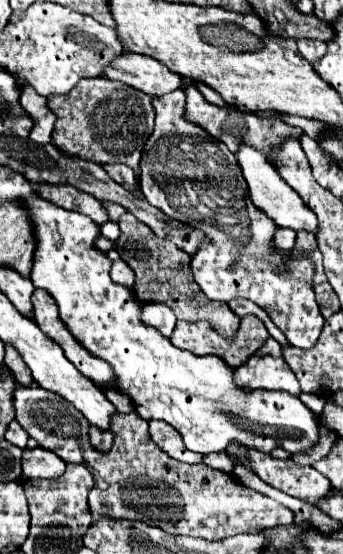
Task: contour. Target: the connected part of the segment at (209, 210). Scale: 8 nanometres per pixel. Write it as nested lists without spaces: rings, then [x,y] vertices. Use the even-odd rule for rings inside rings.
[[[183,89],[155,97],[153,107],[157,117],[155,131],[143,149],[141,191],[145,199],[167,217],[197,227],[209,237],[193,255],[193,279],[209,299],[251,299],[267,311],[289,345],[311,349],[323,329],[323,315],[319,313],[313,293],[315,269],[311,259],[283,259],[271,247],[277,225],[251,203],[237,159],[227,145],[209,137],[199,125],[183,119]],[[269,259],[277,259],[277,265],[285,265],[285,271],[279,267],[275,271]]]

